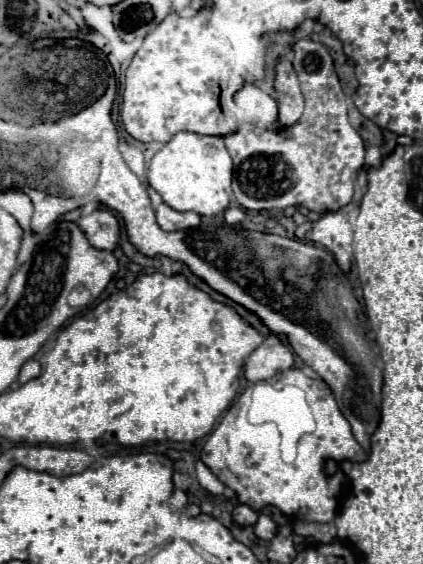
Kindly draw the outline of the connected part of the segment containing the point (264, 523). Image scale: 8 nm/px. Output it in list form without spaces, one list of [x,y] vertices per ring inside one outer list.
[[[260,514],[254,530],[256,530],[256,536],[258,536],[258,538],[262,538],[262,540],[272,540],[274,534],[276,534],[276,522],[274,522],[270,516]]]

